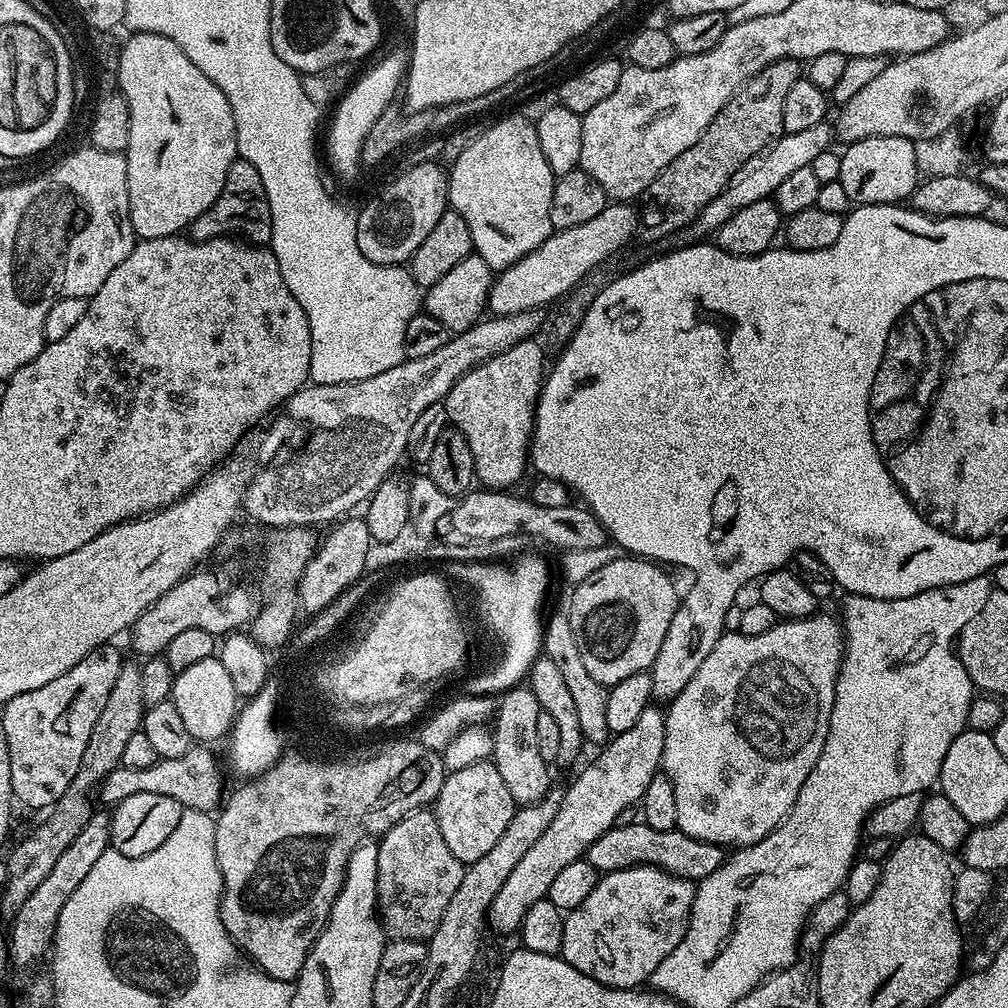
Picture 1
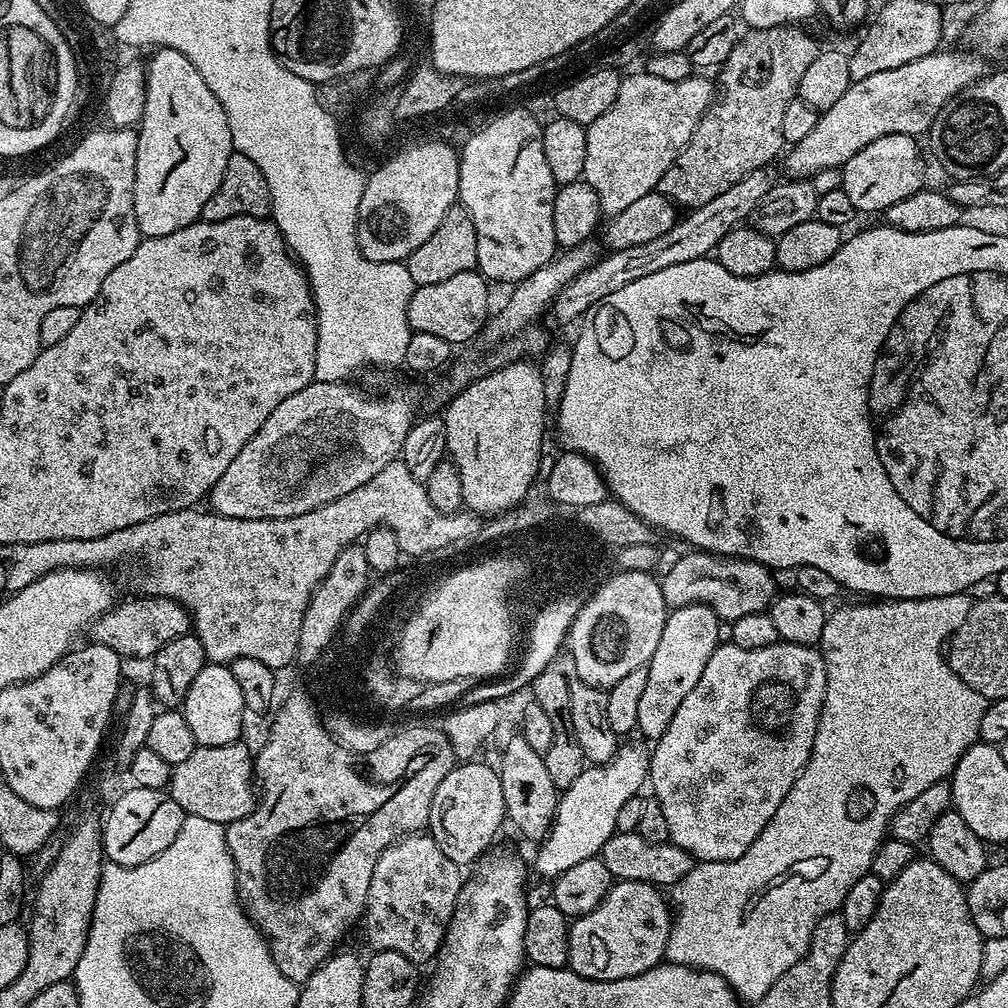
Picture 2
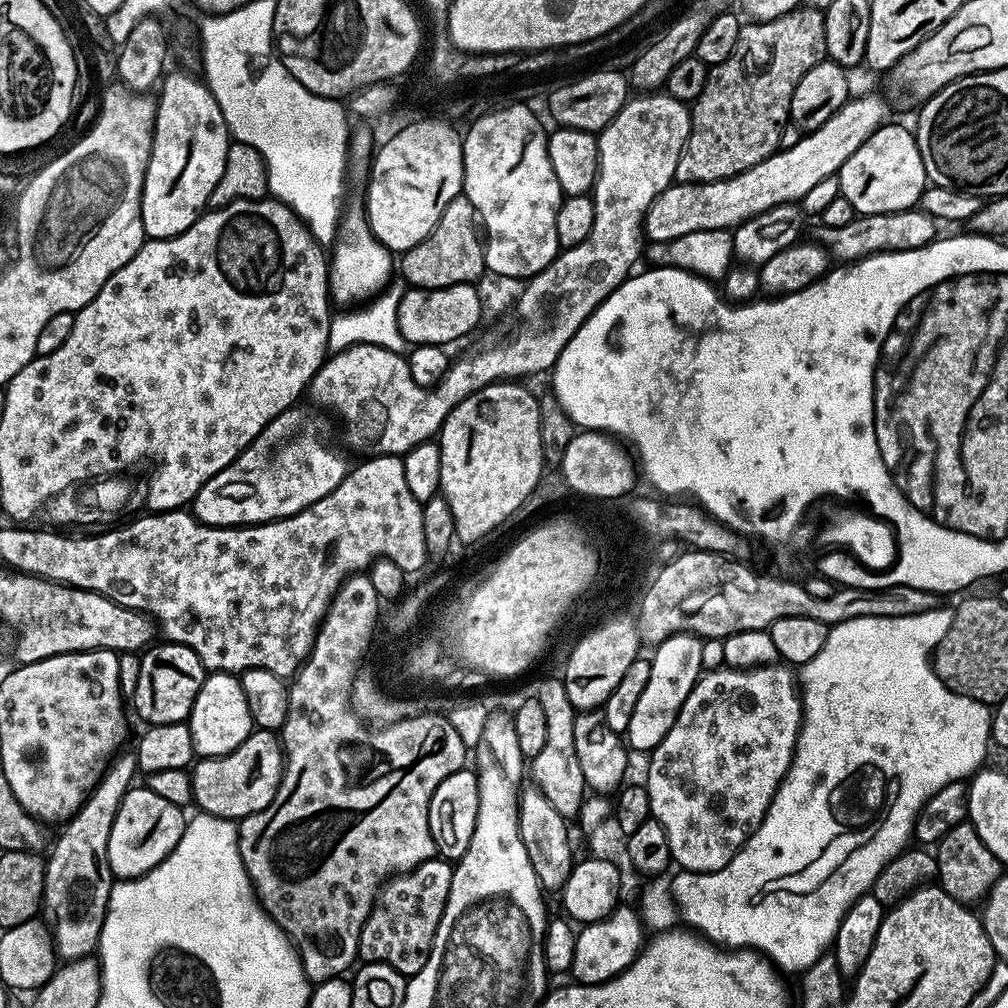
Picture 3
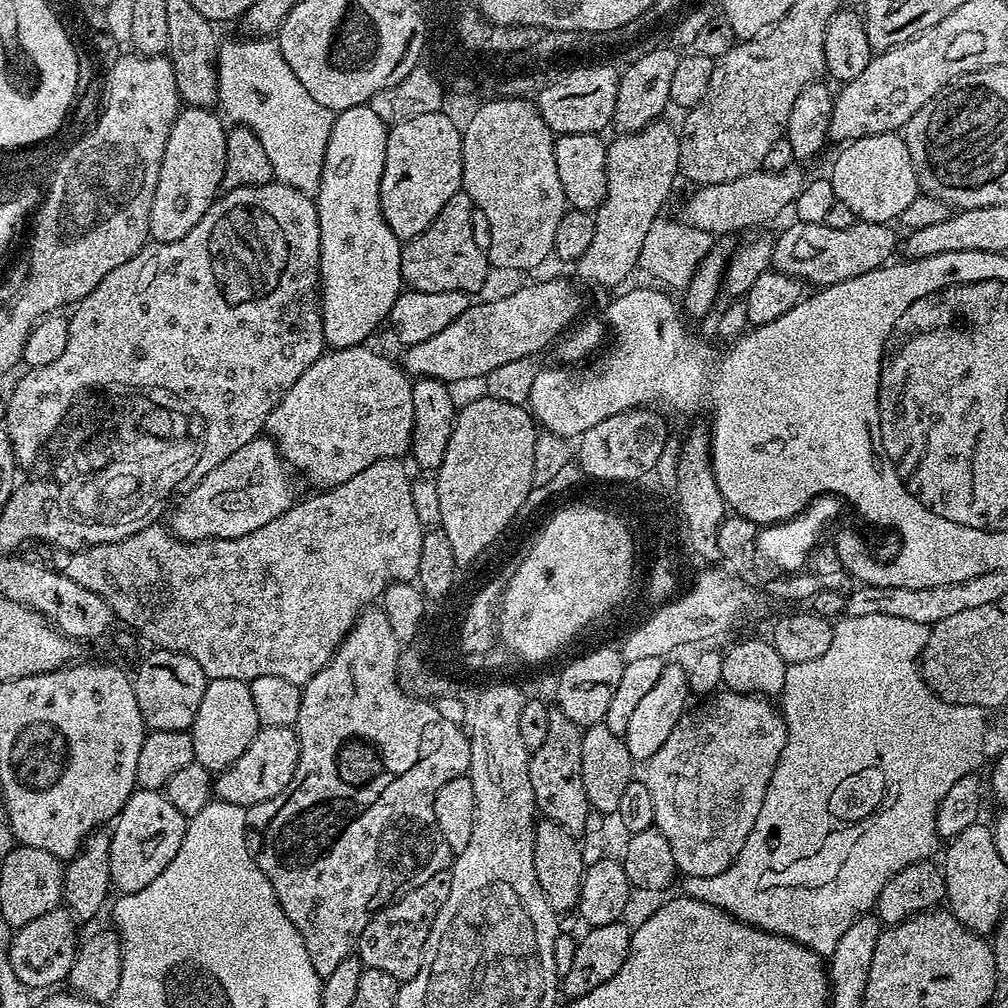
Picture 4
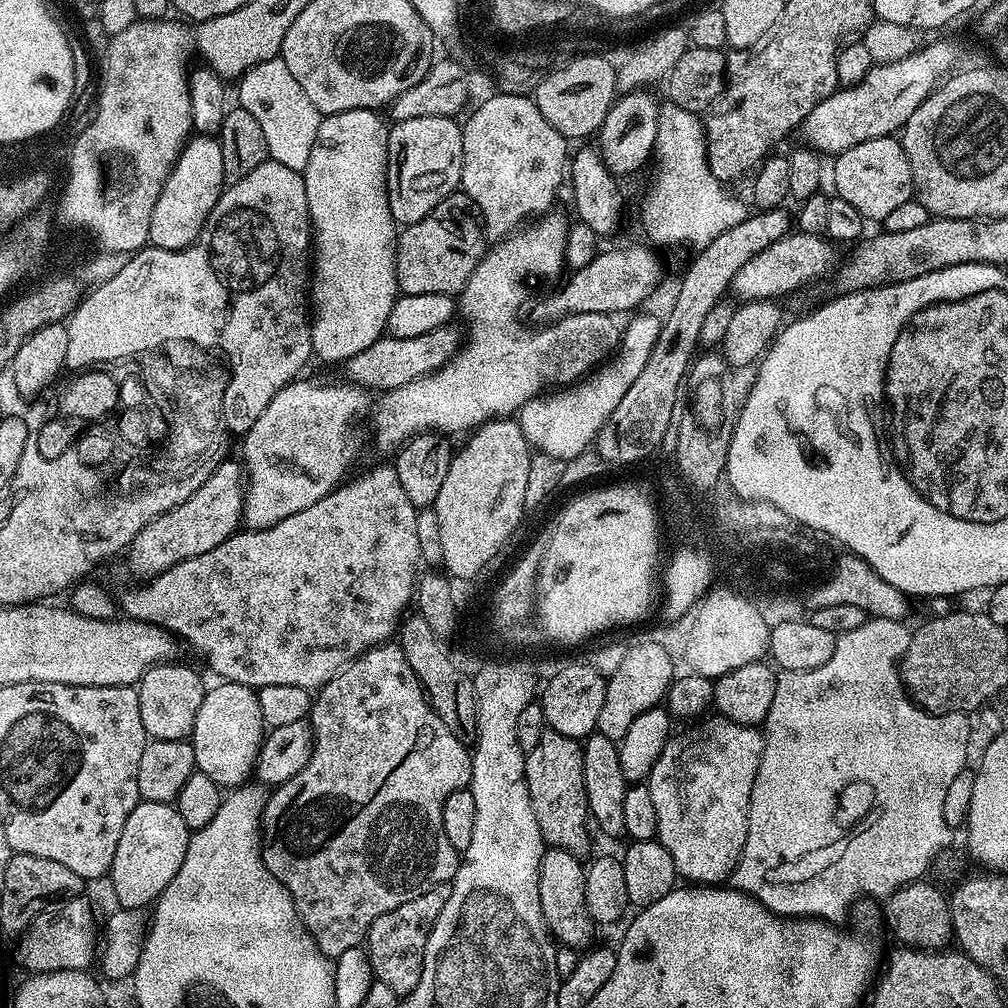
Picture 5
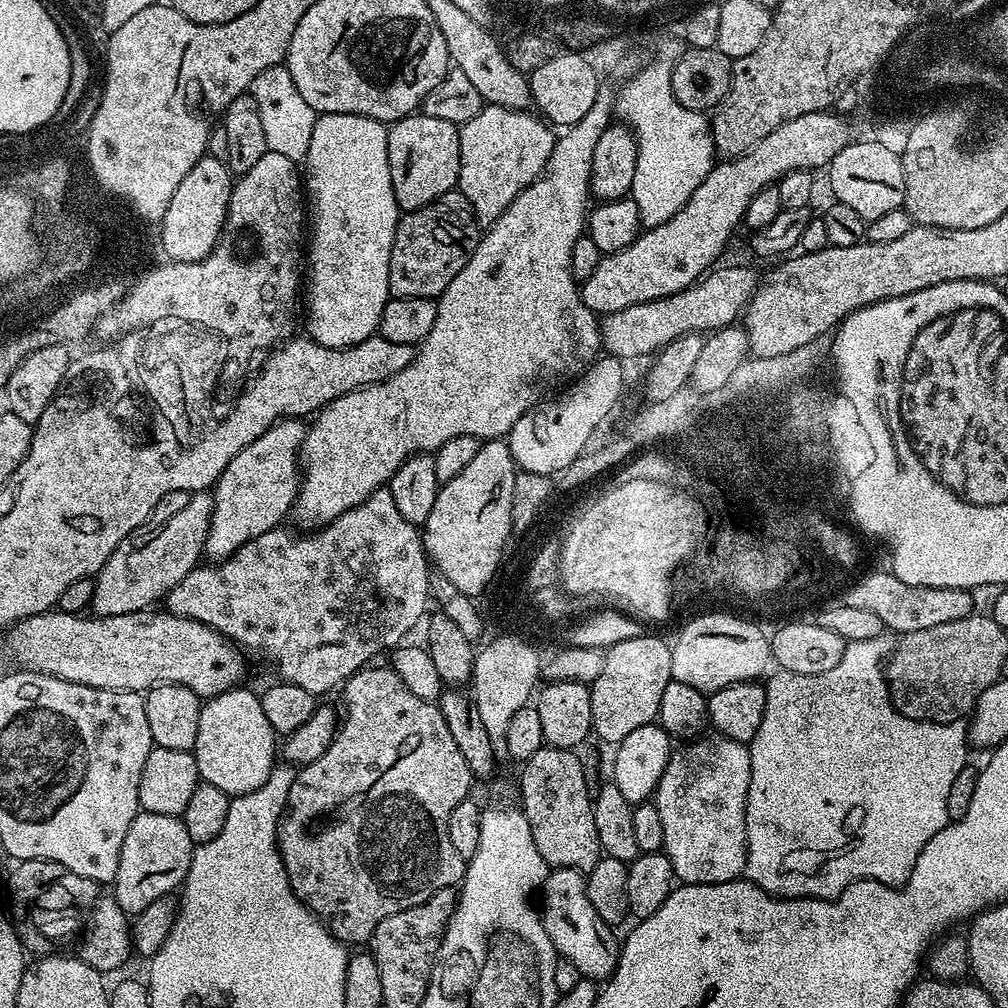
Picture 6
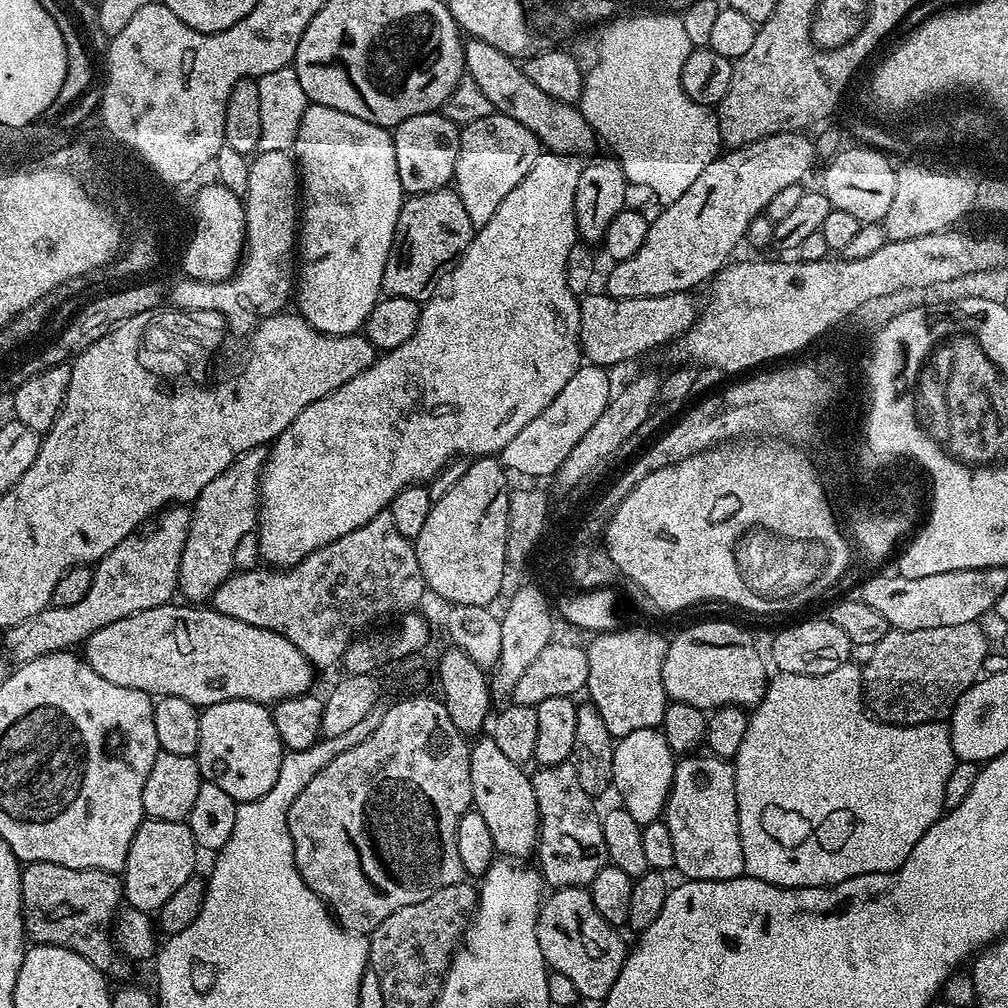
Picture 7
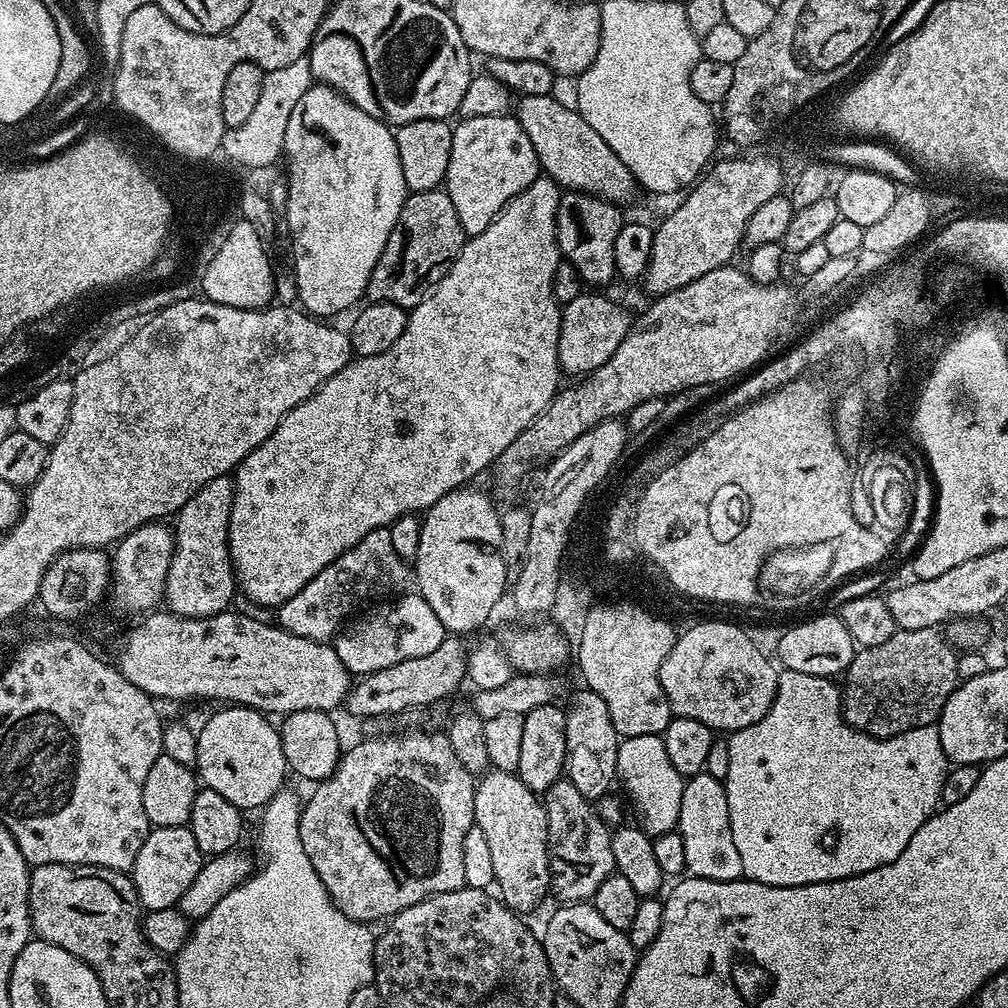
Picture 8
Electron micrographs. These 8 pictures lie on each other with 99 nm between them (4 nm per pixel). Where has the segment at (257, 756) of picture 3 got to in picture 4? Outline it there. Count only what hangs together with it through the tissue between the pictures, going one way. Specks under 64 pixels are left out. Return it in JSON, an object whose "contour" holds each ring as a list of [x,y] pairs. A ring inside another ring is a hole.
{"contour":[[[270,726],[257,732],[254,742],[242,750],[242,754],[231,766],[219,773],[214,780],[214,796],[217,800],[234,802],[246,810],[258,802],[266,802],[286,786],[290,786],[290,778],[294,778],[294,770],[298,766],[300,743],[296,737],[295,727]]]}

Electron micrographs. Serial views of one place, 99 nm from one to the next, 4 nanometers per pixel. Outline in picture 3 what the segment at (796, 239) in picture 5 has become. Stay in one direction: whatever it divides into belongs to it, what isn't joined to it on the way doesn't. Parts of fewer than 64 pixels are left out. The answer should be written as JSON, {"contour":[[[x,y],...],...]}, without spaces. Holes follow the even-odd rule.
{"contour":[[[917,206],[886,214],[870,214],[869,216],[857,214],[847,226],[817,227],[815,239],[825,248],[833,261],[851,262],[873,256],[879,252],[921,248],[931,240],[937,239],[936,228],[938,228],[937,220]]]}

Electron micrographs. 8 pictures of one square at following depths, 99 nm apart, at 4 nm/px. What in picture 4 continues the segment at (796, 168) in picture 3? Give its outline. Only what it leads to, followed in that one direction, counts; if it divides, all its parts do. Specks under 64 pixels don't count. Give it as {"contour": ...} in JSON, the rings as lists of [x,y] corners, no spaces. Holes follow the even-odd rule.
{"contour":[[[799,167],[781,168],[779,170],[757,170],[746,174],[742,178],[734,178],[734,182],[721,184],[705,184],[695,189],[696,193],[684,204],[683,223],[690,225],[697,231],[711,232],[744,232],[747,228],[756,228],[759,224],[768,224],[775,216],[780,216],[784,211],[791,209],[796,203],[796,198],[805,186],[806,176],[798,170]]]}

